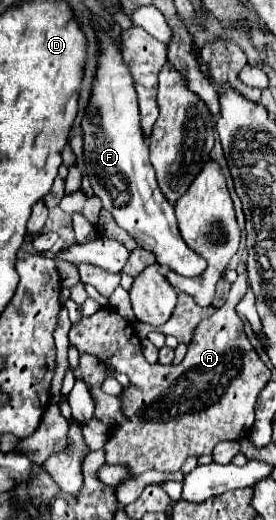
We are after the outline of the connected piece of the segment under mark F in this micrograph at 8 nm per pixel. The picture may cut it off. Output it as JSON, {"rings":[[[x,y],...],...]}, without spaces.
{"rings":[[[106,35],[102,39],[102,57],[98,61],[98,75],[92,87],[92,99],[82,119],[84,129],[84,165],[86,175],[94,193],[100,197],[102,207],[112,213],[116,223],[126,229],[140,247],[156,253],[156,259],[170,267],[172,271],[194,277],[204,271],[206,263],[200,255],[196,255],[178,233],[174,207],[164,199],[156,177],[154,167],[148,159],[148,145],[144,141],[140,129],[138,101],[132,85],[132,77],[124,59],[114,45],[114,41]]]}

